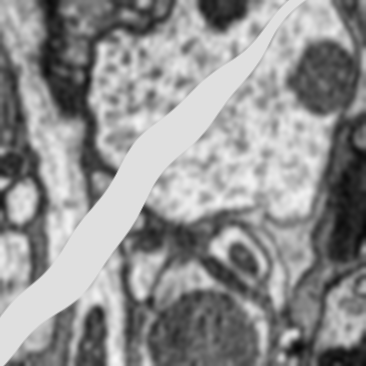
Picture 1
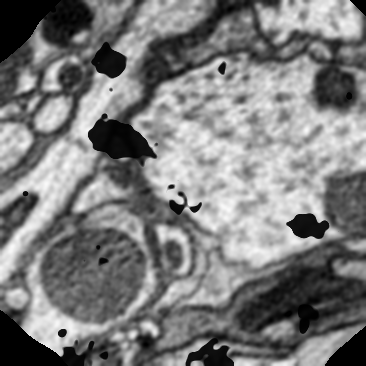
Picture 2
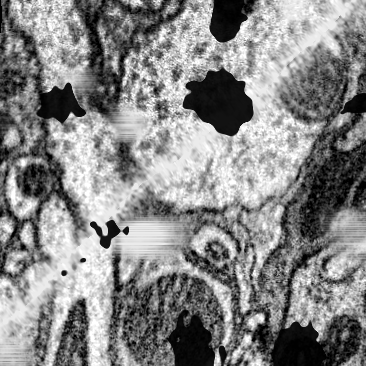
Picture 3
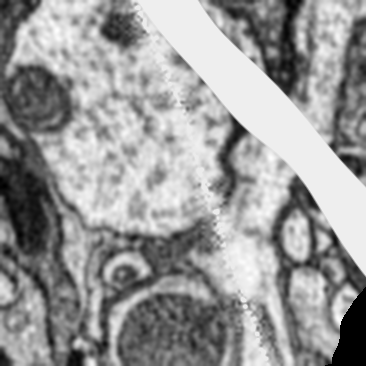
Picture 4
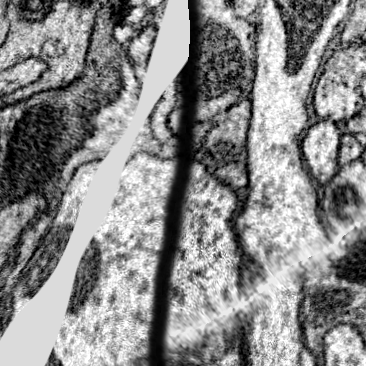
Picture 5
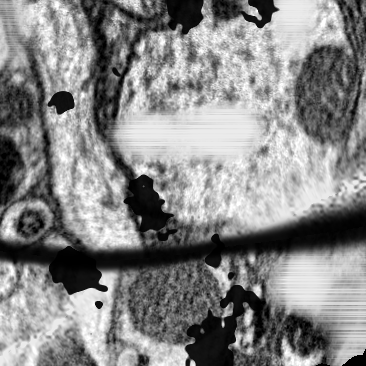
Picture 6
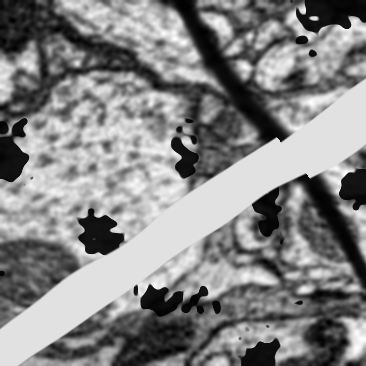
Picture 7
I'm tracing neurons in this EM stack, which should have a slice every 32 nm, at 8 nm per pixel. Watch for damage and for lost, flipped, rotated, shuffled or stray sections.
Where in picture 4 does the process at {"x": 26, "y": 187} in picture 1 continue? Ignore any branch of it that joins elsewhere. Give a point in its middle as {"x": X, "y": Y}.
{"x": 296, "y": 238}

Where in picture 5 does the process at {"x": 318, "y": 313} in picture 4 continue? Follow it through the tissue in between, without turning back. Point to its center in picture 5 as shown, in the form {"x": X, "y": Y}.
{"x": 337, "y": 99}

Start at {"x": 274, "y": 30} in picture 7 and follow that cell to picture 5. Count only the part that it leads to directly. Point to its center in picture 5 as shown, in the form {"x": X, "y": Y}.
{"x": 365, "y": 121}

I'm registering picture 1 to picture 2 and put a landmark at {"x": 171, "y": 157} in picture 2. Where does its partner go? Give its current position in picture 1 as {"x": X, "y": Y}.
{"x": 178, "y": 181}

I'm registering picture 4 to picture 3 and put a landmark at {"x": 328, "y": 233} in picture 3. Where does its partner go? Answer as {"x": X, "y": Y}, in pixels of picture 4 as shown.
{"x": 17, "y": 247}

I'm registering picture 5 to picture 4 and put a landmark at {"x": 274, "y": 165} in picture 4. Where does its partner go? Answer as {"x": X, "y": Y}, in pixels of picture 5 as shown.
{"x": 291, "y": 227}

